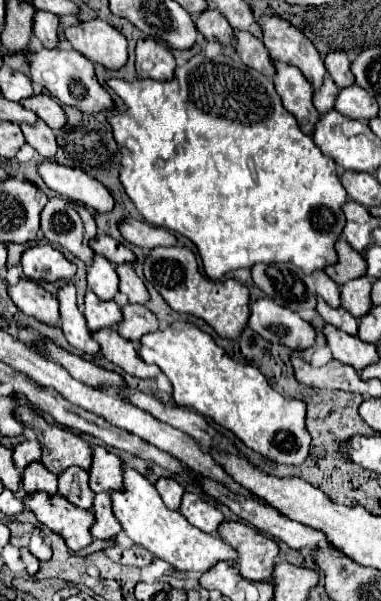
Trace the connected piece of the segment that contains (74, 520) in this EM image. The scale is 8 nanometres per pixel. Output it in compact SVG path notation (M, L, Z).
M28 496L24 500L26 508L30 508L36 518L48 526L52 532L60 534L72 552L80 552L92 542L90 528L96 518L92 512L76 508L64 496Z

